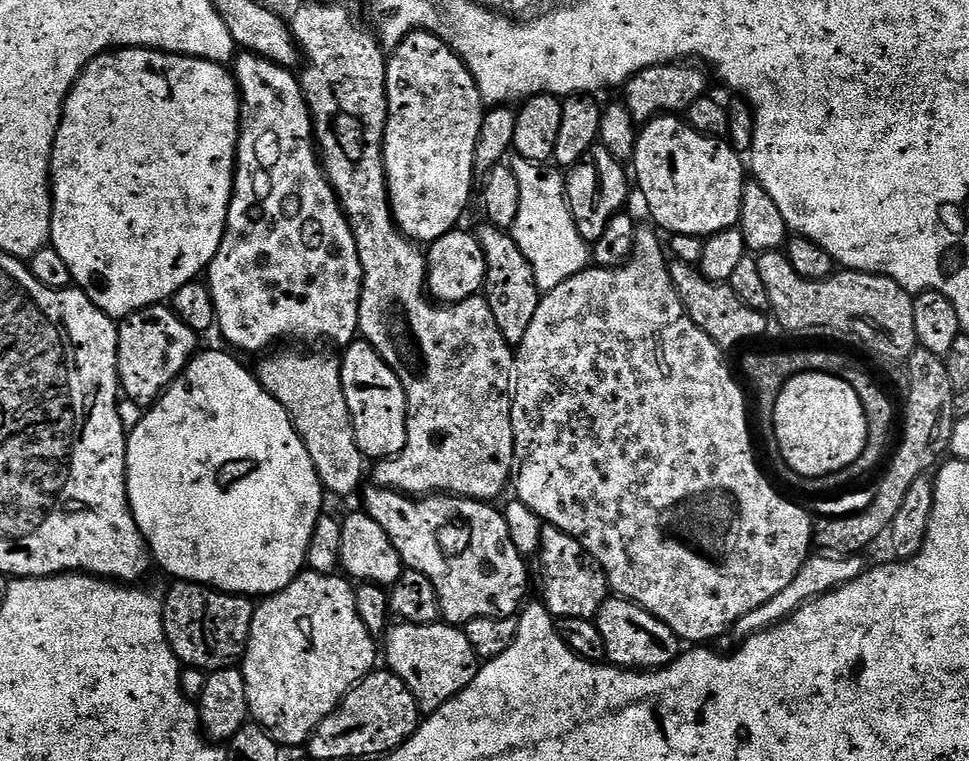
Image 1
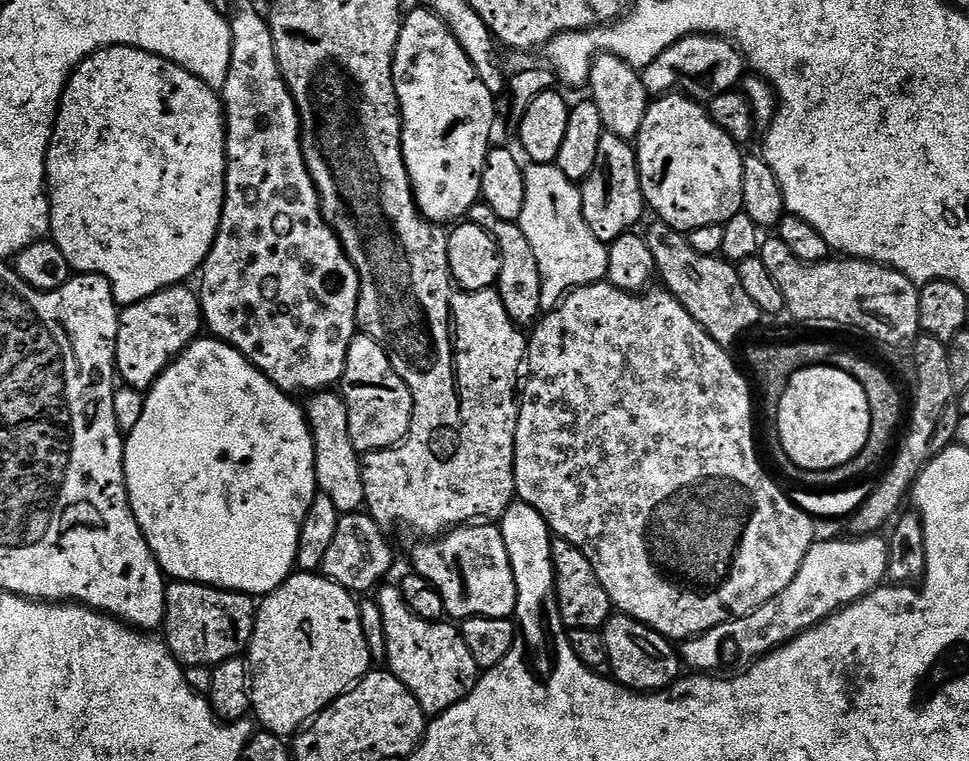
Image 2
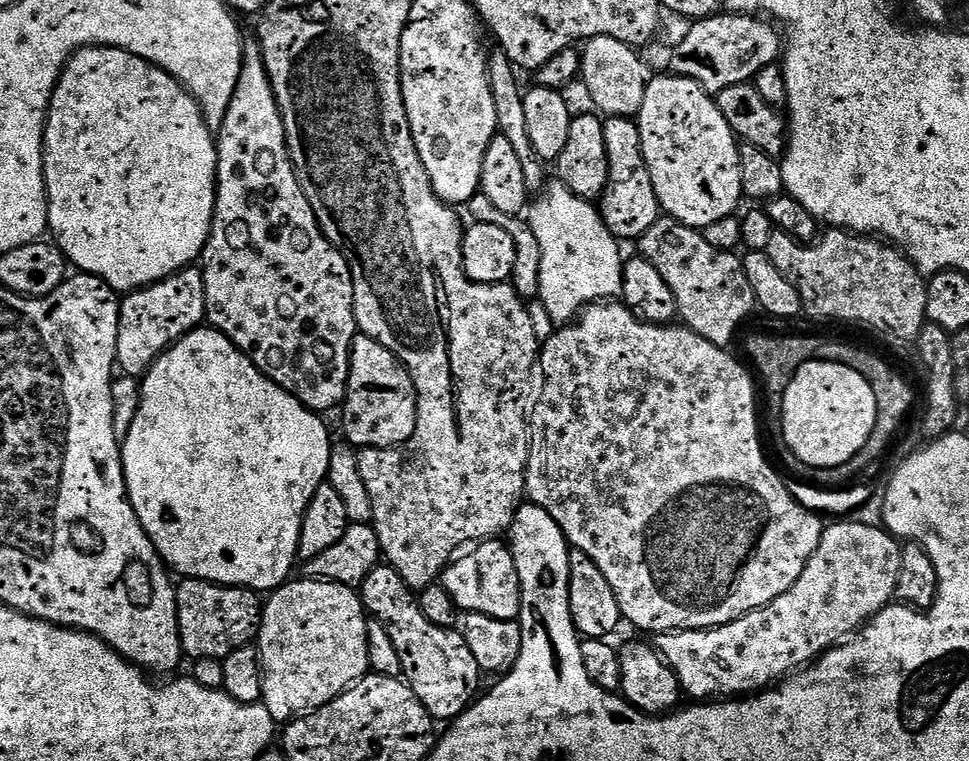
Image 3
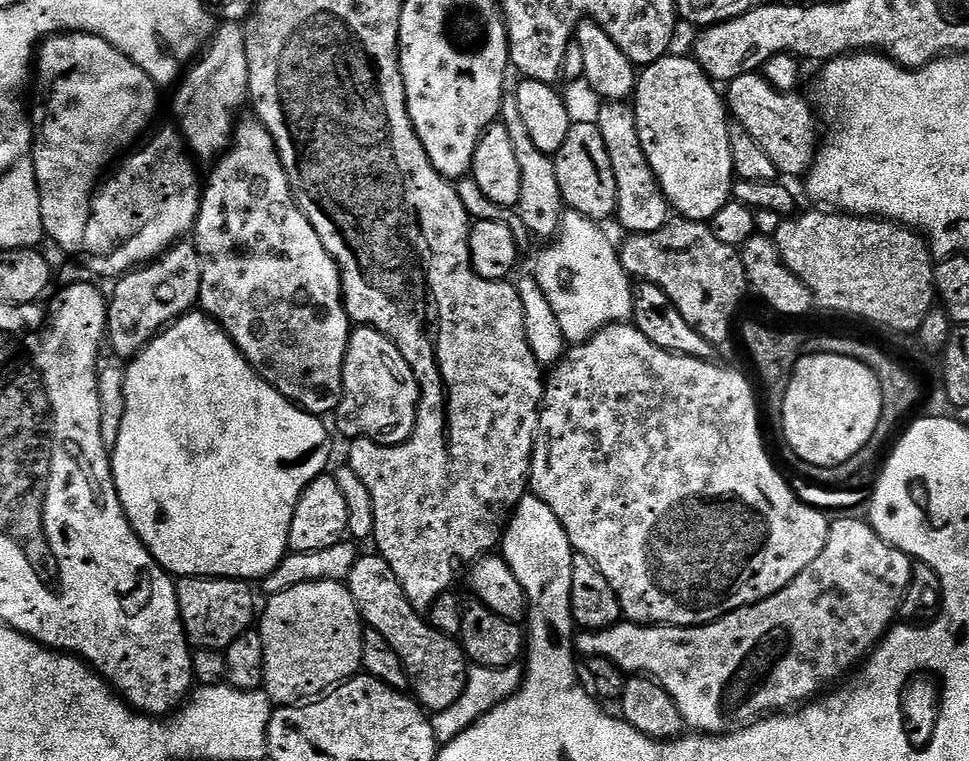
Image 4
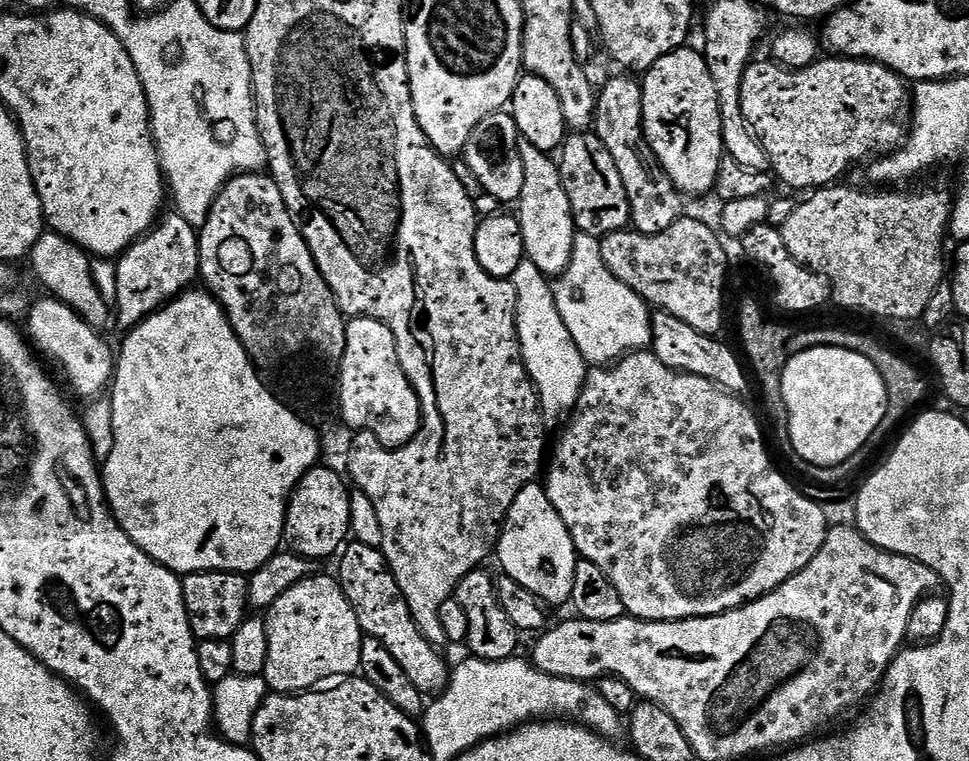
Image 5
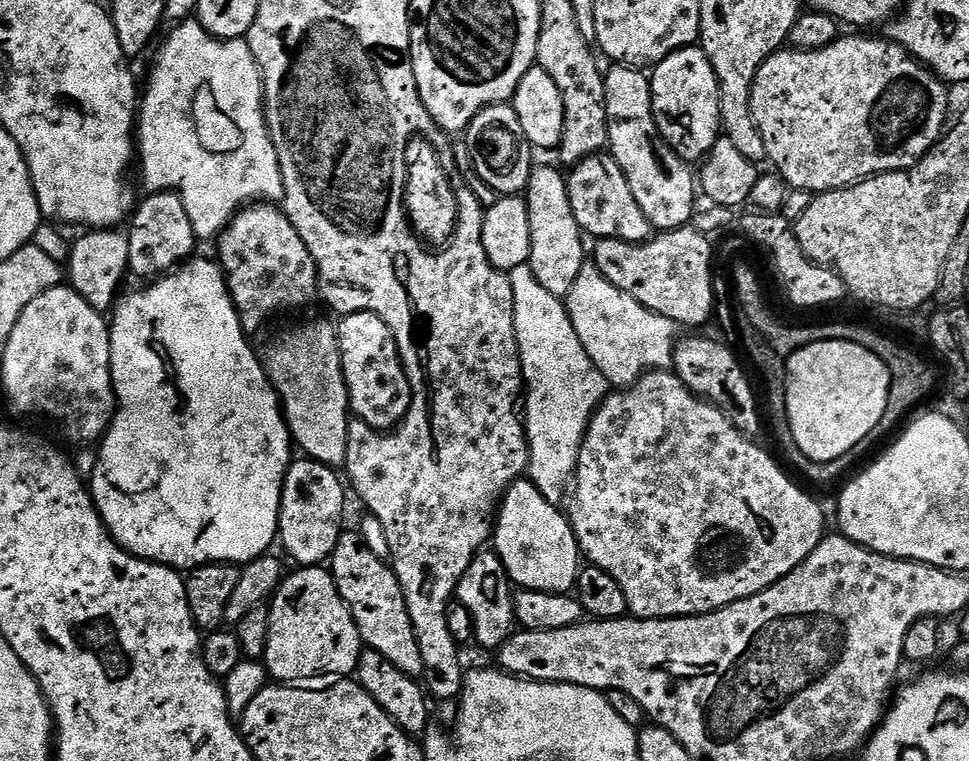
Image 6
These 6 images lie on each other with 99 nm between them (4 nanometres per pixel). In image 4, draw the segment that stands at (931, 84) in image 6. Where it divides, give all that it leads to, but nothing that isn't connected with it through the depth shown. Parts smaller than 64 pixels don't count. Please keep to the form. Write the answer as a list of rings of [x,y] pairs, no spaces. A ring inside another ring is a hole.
[[[760,72],[742,74],[738,78],[727,81],[728,96],[726,92],[726,107],[731,119],[741,124],[766,150],[766,158],[774,162],[777,173],[784,176],[803,177],[812,167],[812,161],[818,151],[818,136],[816,140],[816,116],[812,108],[796,92],[779,92],[766,82]]]

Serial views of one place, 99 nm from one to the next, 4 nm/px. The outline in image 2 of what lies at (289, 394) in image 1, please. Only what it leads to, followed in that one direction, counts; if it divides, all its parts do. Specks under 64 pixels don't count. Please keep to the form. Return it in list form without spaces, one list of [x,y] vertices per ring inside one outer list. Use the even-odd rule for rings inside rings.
[[[336,390],[313,392],[307,397],[306,415],[308,427],[312,430],[314,458],[316,459],[316,482],[319,491],[342,514],[359,512],[365,507],[361,453],[356,451],[354,442],[350,442],[350,422],[344,397]]]

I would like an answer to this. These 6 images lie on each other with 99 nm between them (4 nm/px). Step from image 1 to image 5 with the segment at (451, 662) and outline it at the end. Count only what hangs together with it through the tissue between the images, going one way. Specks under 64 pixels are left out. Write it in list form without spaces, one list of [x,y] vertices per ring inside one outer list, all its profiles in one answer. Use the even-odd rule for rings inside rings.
[[[352,542],[343,549],[339,560],[338,579],[350,606],[354,606],[354,614],[358,614],[361,632],[365,636],[378,638],[378,642],[382,642],[382,646],[390,650],[390,655],[396,659],[398,666],[402,666],[402,671],[408,675],[410,682],[414,682],[414,686],[418,686],[425,697],[432,698],[443,692],[448,684],[450,664],[439,656],[441,653],[438,648],[419,633],[406,600],[398,590],[398,582],[389,570],[388,563],[384,561],[383,551]]]

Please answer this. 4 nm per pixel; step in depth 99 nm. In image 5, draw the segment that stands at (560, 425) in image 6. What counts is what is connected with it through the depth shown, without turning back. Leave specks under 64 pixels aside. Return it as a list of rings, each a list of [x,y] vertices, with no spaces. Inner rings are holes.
[[[526,258],[510,279],[516,295],[520,357],[538,393],[543,417],[562,420],[575,409],[588,373],[587,363],[560,317],[549,279]]]

